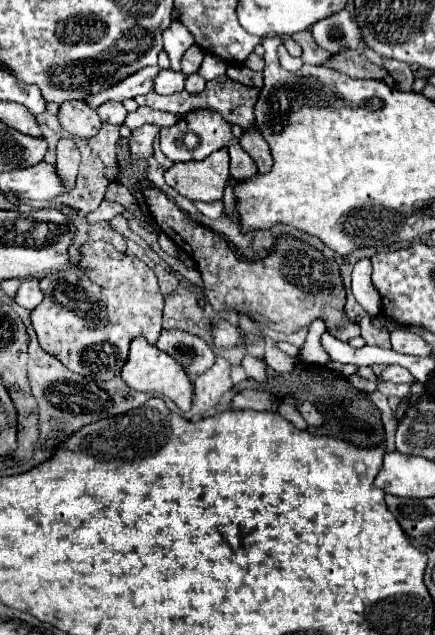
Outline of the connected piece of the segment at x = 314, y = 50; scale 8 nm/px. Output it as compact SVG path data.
M309 30L301 31L299 34L293 34L293 40L295 40L297 44L301 44L301 48L303 48L301 60L303 60L305 64L325 66L325 64L331 60L331 56L333 56L333 54L329 54L327 50L319 48L319 46L315 44L315 40L313 40L313 36L311 36Z

